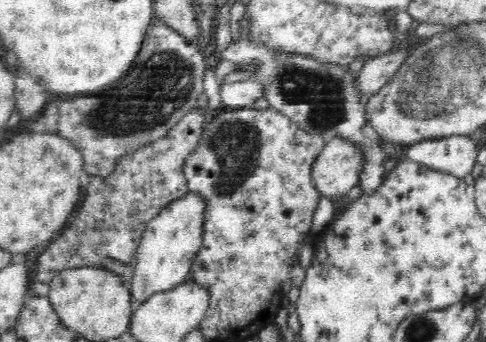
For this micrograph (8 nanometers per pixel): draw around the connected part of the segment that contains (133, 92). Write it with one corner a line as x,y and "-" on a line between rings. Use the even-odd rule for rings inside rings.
154,18
138,59
126,77
116,81
110,91
104,91
98,97
74,97
68,101
56,99
48,103
44,111
30,120
28,129
70,137
70,141
82,149
83,170
90,176
108,177
122,156
158,141
178,125
185,113
198,107
198,99
204,93
204,71
208,69
208,55
202,55
199,47
188,43
166,22

